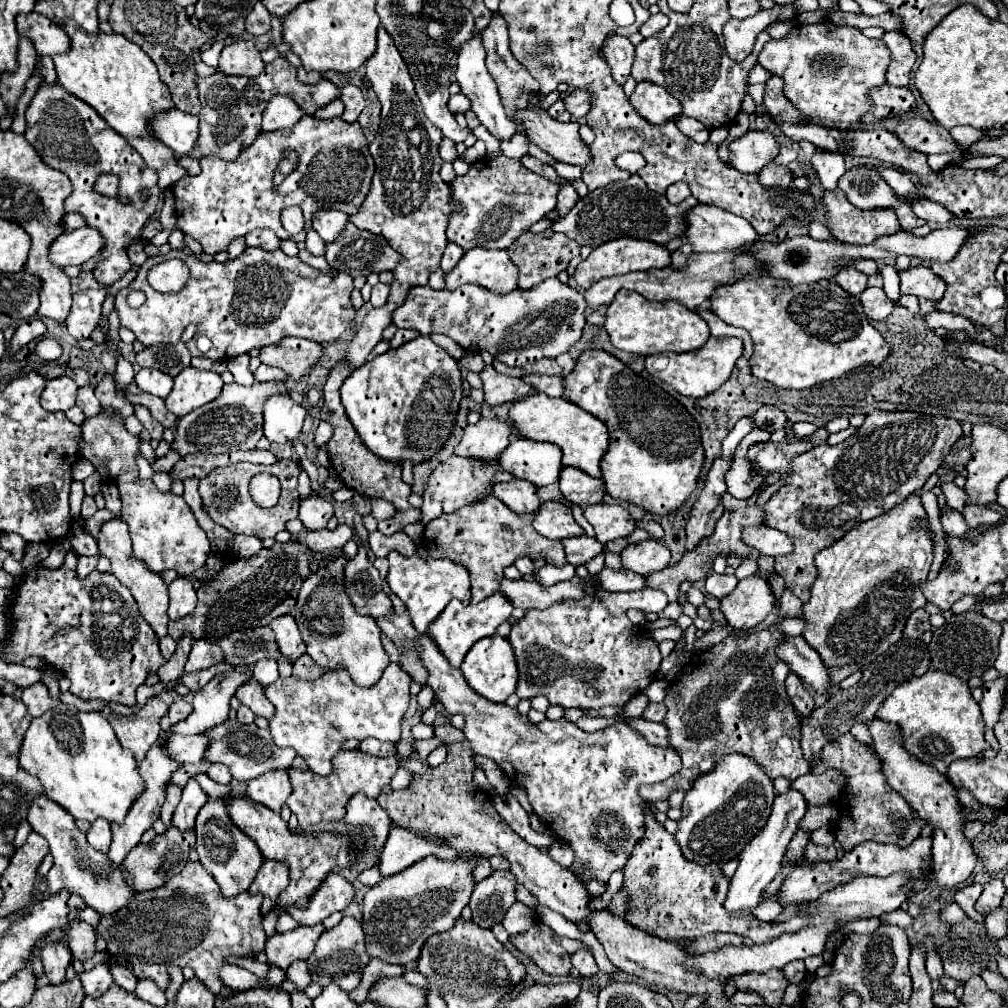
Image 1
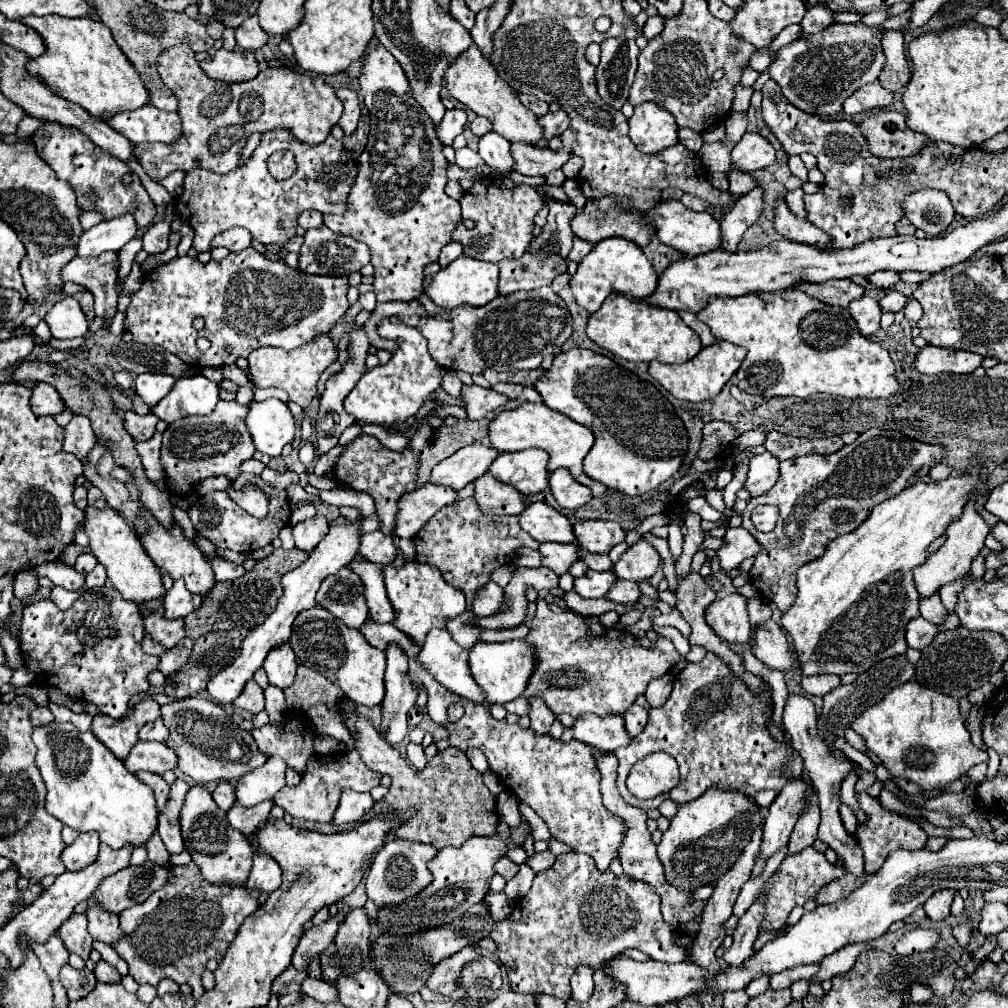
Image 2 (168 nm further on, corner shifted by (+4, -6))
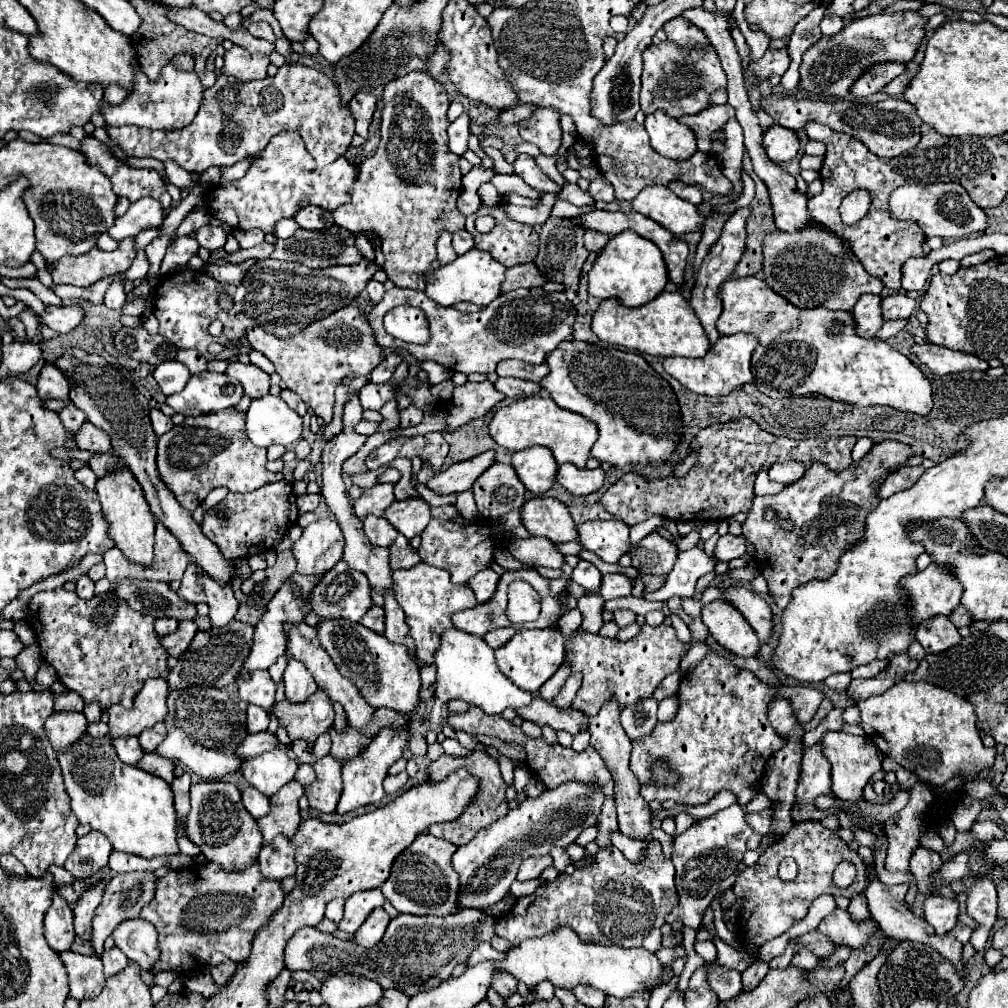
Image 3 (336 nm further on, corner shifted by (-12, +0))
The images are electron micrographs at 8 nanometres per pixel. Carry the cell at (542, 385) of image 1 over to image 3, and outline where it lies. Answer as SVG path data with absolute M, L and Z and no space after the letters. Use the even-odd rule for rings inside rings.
M500 378L494 386L508 398L528 398L528 396L540 394L540 390L542 390L538 384L526 382L520 378Z

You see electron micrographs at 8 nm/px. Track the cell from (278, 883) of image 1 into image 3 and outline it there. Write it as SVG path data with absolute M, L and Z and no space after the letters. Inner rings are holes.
M276 836L272 844L264 846L258 856L260 872L268 880L282 880L296 872L294 846L286 836Z

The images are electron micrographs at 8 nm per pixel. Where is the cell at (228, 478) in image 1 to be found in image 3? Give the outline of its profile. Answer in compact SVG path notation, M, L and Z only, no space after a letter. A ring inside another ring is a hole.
M270 482L270 484L256 488L250 494L230 492L220 504L216 504L204 514L202 532L220 548L220 552L226 558L250 558L252 554L262 554L274 548L274 544L278 544L288 534L288 530L296 524L296 520L298 520L298 508L296 508L296 494L292 490L292 484L290 482Z

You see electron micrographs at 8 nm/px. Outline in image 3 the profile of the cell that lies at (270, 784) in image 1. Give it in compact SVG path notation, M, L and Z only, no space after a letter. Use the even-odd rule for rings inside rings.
M272 750L256 758L248 758L242 766L244 778L268 798L272 798L284 784L288 784L296 770L296 760L290 758L284 750Z

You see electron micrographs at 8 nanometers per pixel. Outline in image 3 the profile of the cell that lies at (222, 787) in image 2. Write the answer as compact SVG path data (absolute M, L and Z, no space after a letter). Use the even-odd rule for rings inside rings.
M246 788L242 790L242 802L244 802L244 808L254 816L254 818L260 818L264 814L268 814L270 810L270 804L268 804L268 798L264 794L260 794L256 788Z

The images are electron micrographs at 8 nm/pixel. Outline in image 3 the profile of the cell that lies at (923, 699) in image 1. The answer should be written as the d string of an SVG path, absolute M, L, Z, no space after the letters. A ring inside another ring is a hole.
M898 682L884 694L870 696L858 704L862 728L868 738L880 740L882 754L894 758L902 768L914 772L924 784L942 786L952 776L976 780L982 770L994 766L996 748L982 744L972 704L946 688L920 682Z

